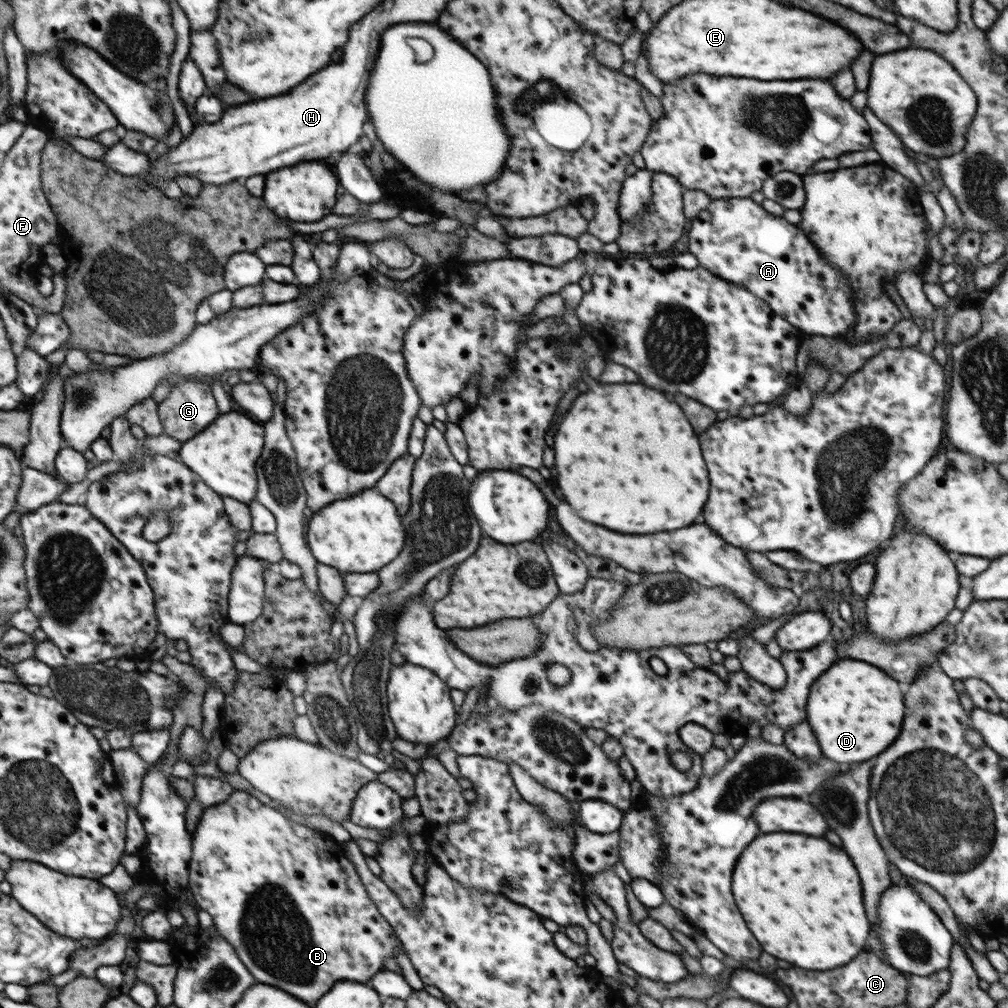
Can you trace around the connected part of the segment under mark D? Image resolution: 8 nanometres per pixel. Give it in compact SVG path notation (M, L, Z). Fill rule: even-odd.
M840 660L828 668L810 688L808 698L808 722L820 742L822 754L834 762L864 762L884 752L900 734L904 720L904 700L898 682L880 668L862 660Z

